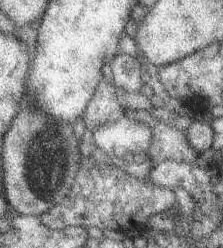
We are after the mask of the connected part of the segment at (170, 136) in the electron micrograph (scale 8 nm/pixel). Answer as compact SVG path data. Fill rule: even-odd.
M154 116L148 123L153 130L153 143L147 155L155 161L154 167L164 160L203 164L200 160L201 153L191 145L187 131L172 127L165 120L156 119Z

